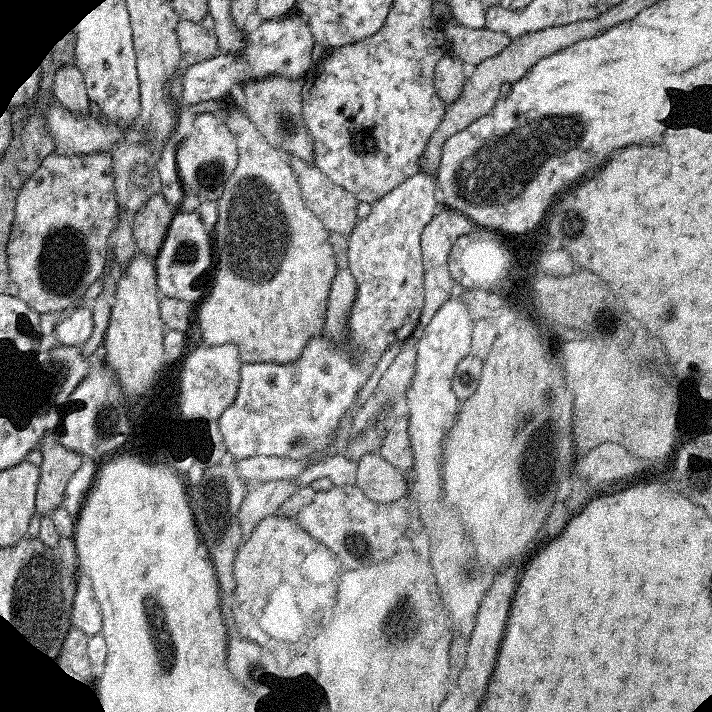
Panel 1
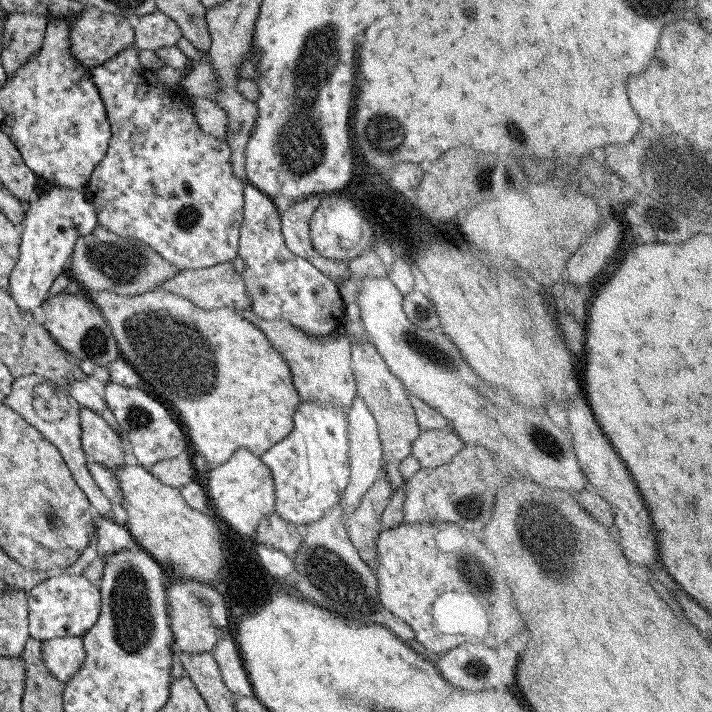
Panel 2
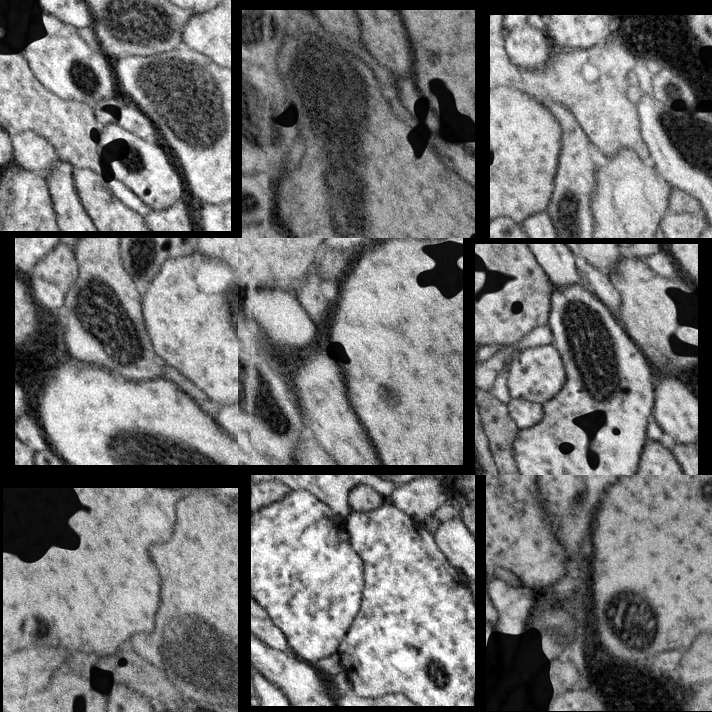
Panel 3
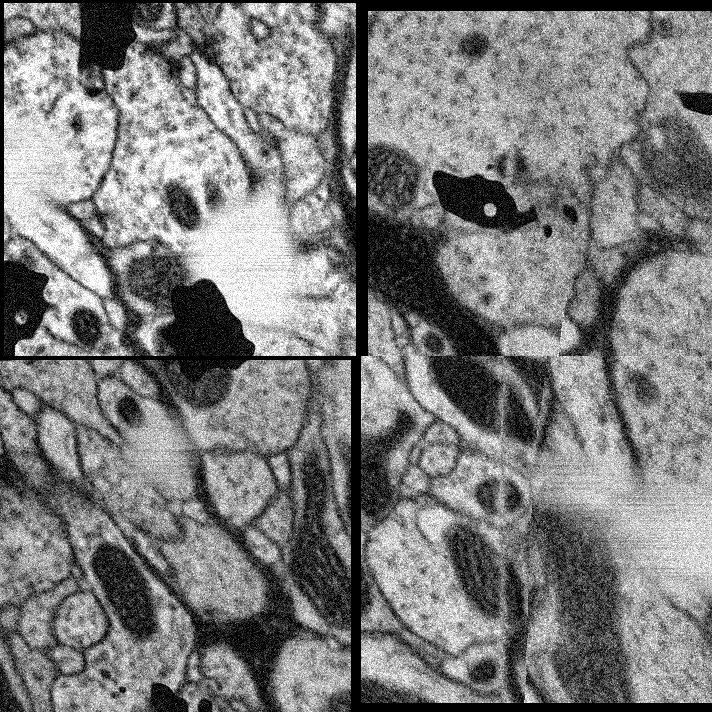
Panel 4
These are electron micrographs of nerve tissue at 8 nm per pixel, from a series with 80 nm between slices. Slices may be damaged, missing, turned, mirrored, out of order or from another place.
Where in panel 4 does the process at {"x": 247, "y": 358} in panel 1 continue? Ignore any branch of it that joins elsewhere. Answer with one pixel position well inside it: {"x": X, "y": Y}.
{"x": 236, "y": 389}

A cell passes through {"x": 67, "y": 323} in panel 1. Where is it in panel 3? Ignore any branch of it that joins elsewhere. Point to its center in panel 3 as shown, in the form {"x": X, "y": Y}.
{"x": 559, "y": 264}

